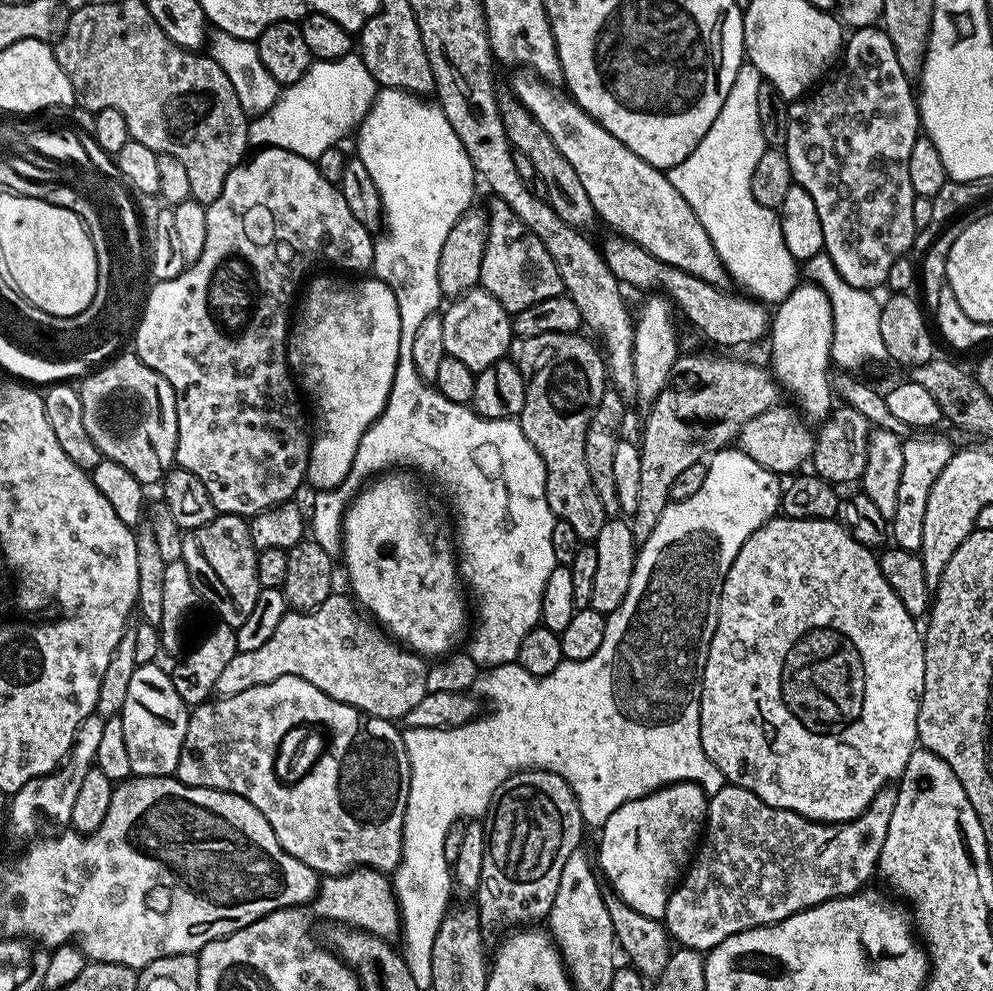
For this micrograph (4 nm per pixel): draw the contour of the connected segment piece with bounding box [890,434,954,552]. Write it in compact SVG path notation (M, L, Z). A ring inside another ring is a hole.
M913 434L904 440L902 450L902 482L898 482L898 506L890 517L890 536L895 547L919 552L922 546L922 525L926 518L926 502L930 499L930 486L938 482L942 466L950 462L954 445L944 436Z

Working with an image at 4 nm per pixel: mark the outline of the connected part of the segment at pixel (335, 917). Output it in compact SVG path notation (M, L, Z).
M356 868L340 876L324 876L310 905L310 911L324 922L348 924L375 936L391 941L400 936L400 906L396 902L396 890L385 873L374 868Z

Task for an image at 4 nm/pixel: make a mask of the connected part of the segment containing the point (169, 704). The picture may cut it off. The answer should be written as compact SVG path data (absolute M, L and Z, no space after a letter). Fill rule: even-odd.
M153 662L136 667L130 678L126 702L118 717L126 738L132 776L173 775L182 754L182 742L186 738L189 705L178 698L178 690L174 690L171 675L165 669L163 672L158 665Z

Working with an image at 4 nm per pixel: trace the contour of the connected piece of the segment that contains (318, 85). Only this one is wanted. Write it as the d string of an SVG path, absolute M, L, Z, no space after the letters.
M348 53L338 60L313 61L302 78L281 91L270 112L264 112L249 123L248 141L254 146L286 148L300 157L316 162L325 150L337 145L350 132L355 133L359 129L365 114L372 108L377 91L377 82L366 70L359 53Z

